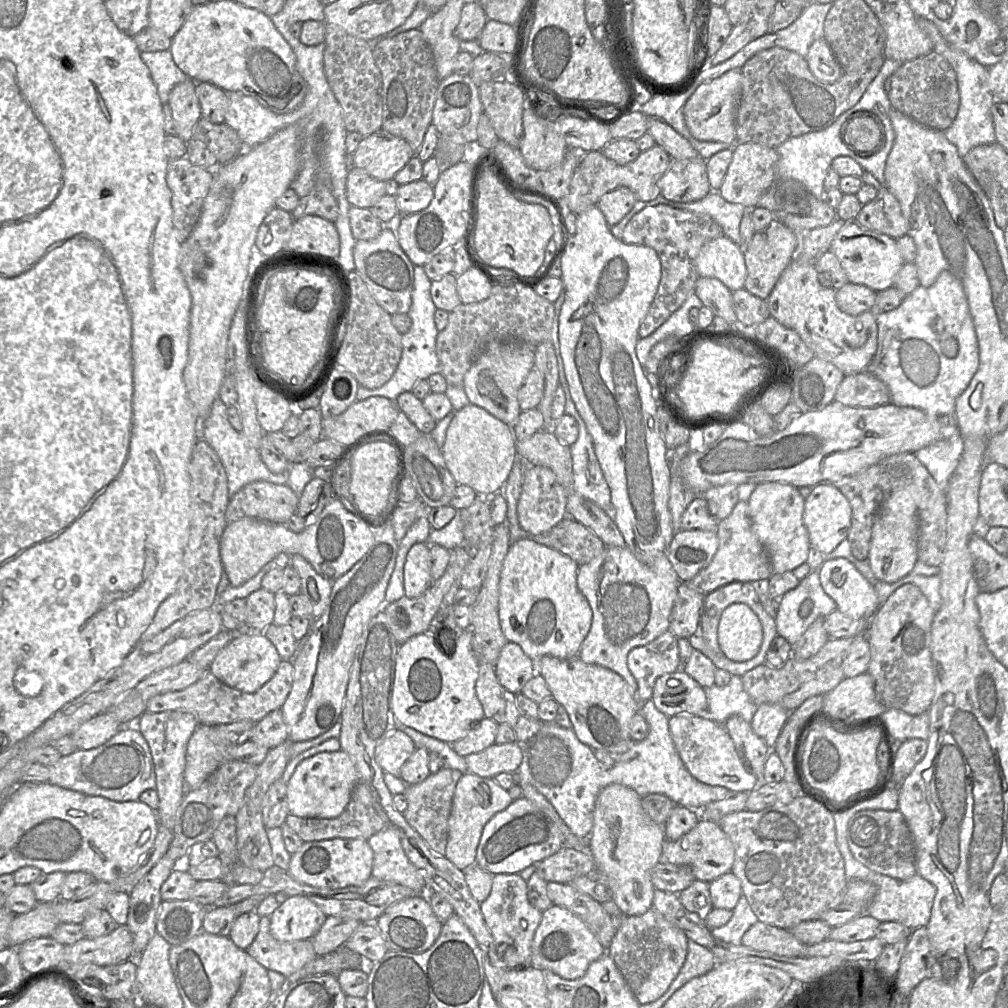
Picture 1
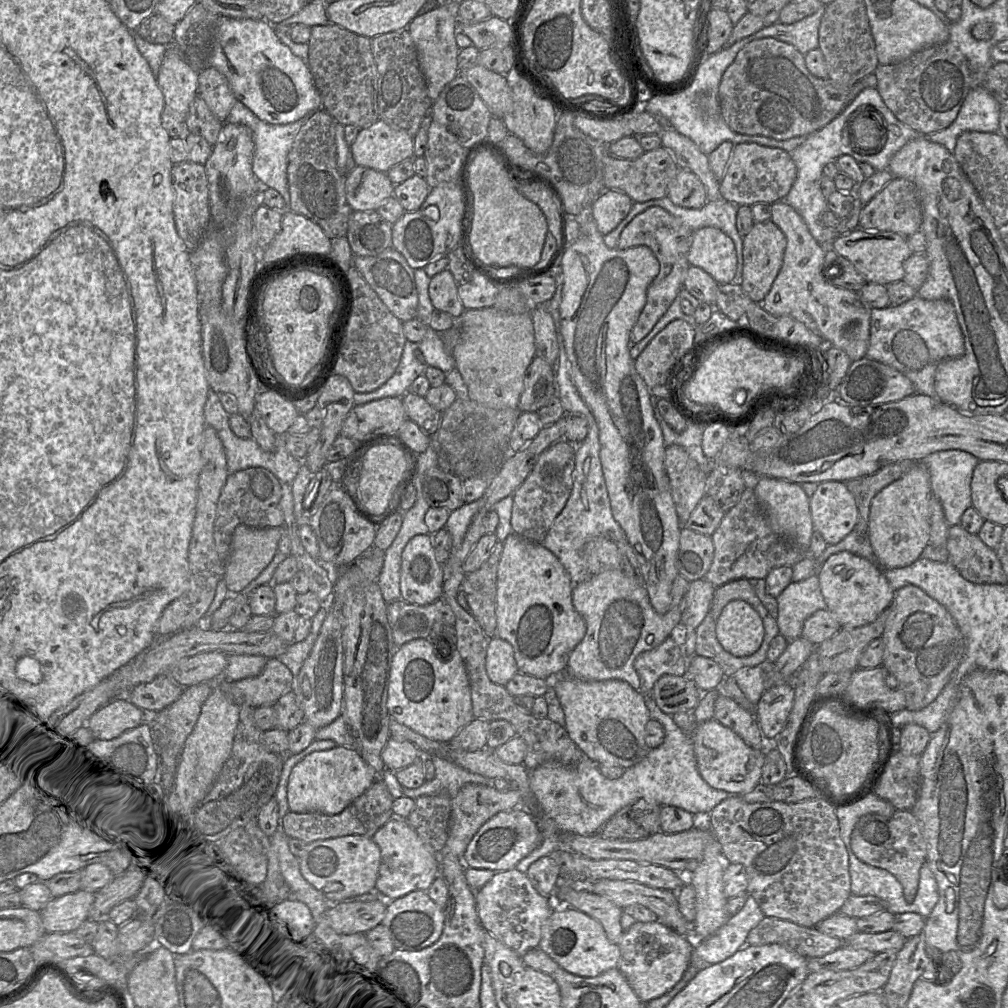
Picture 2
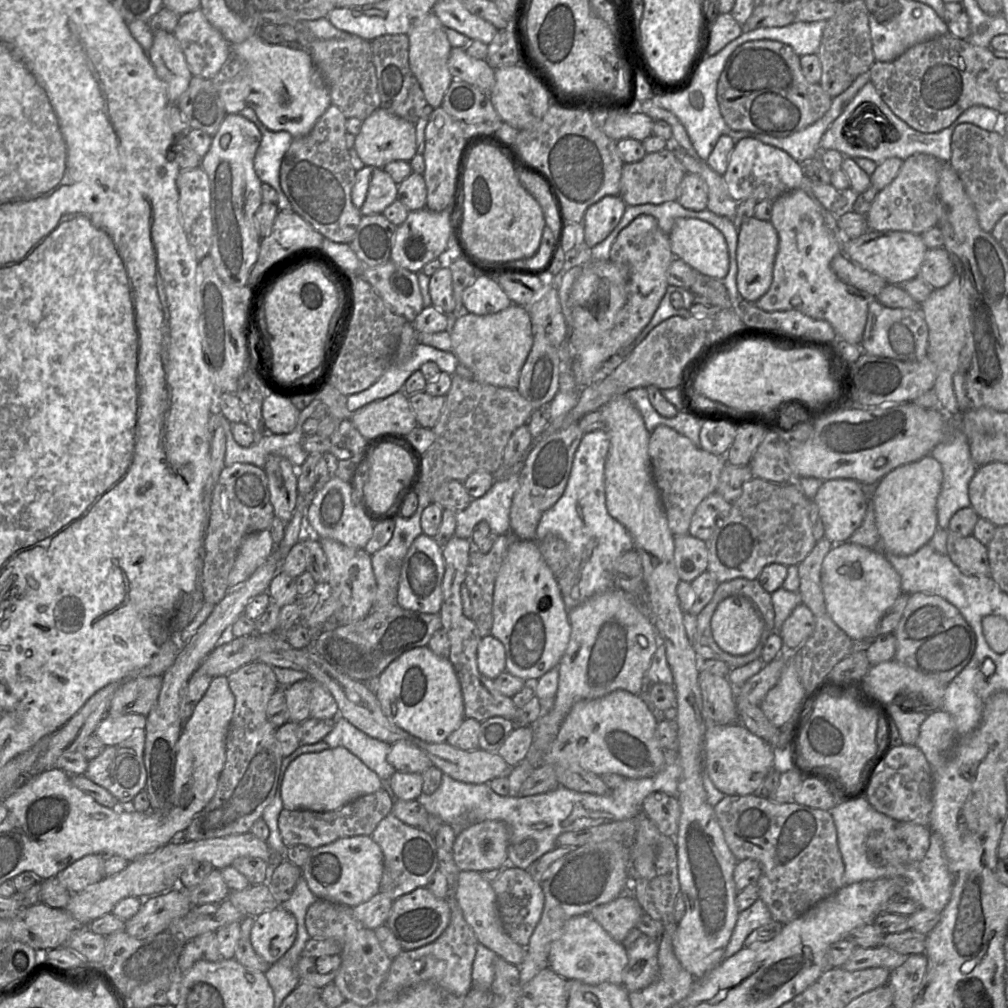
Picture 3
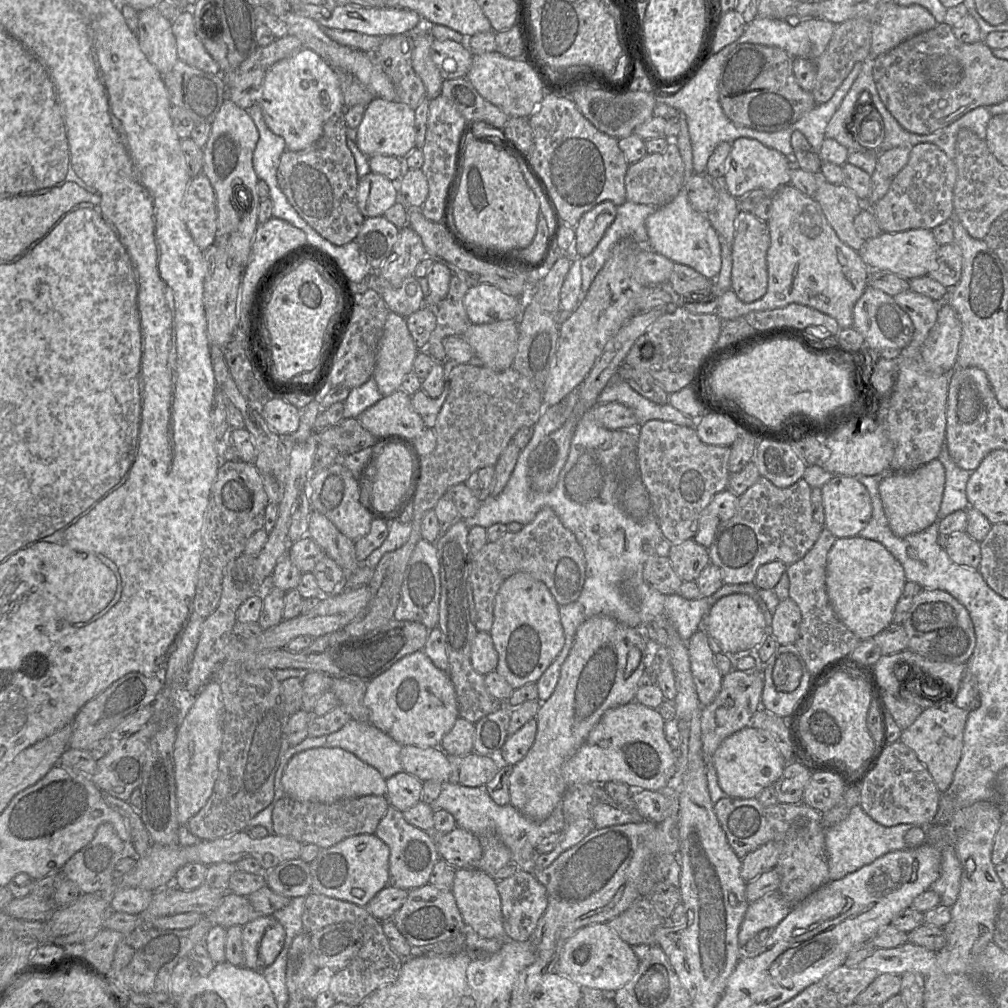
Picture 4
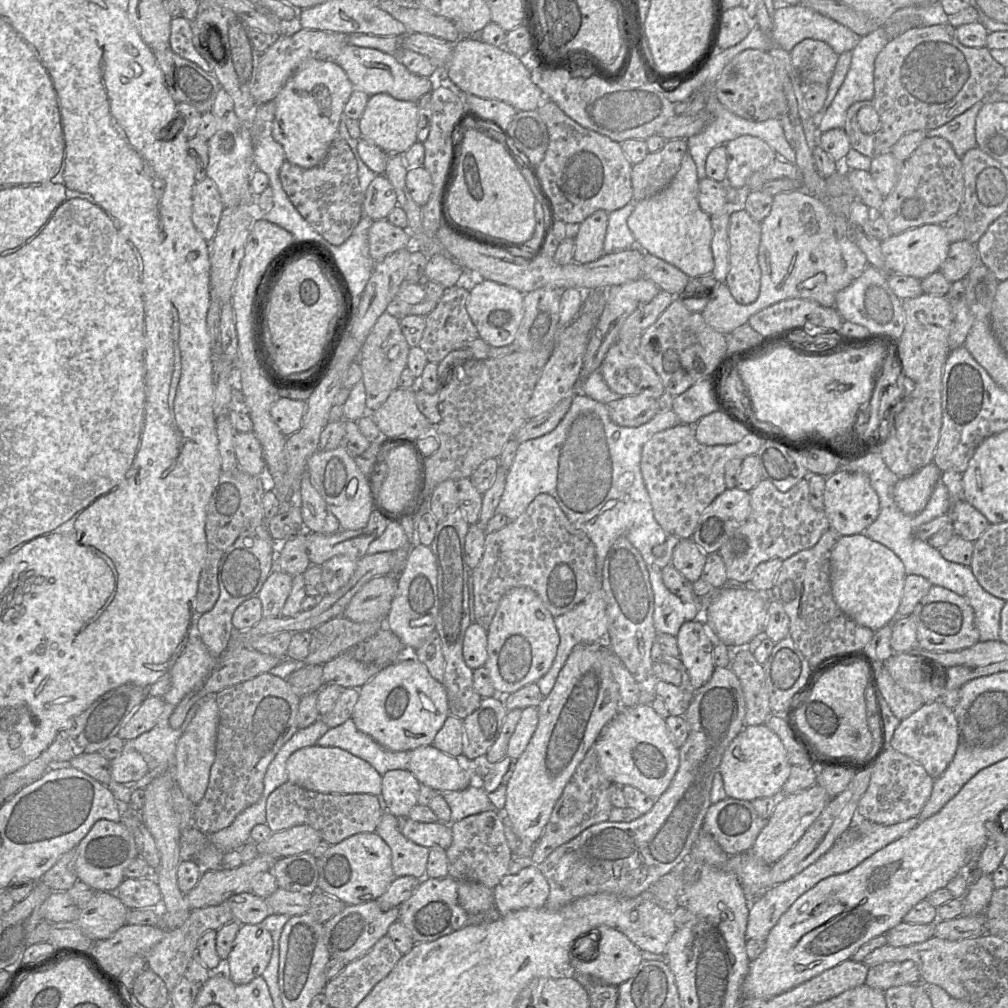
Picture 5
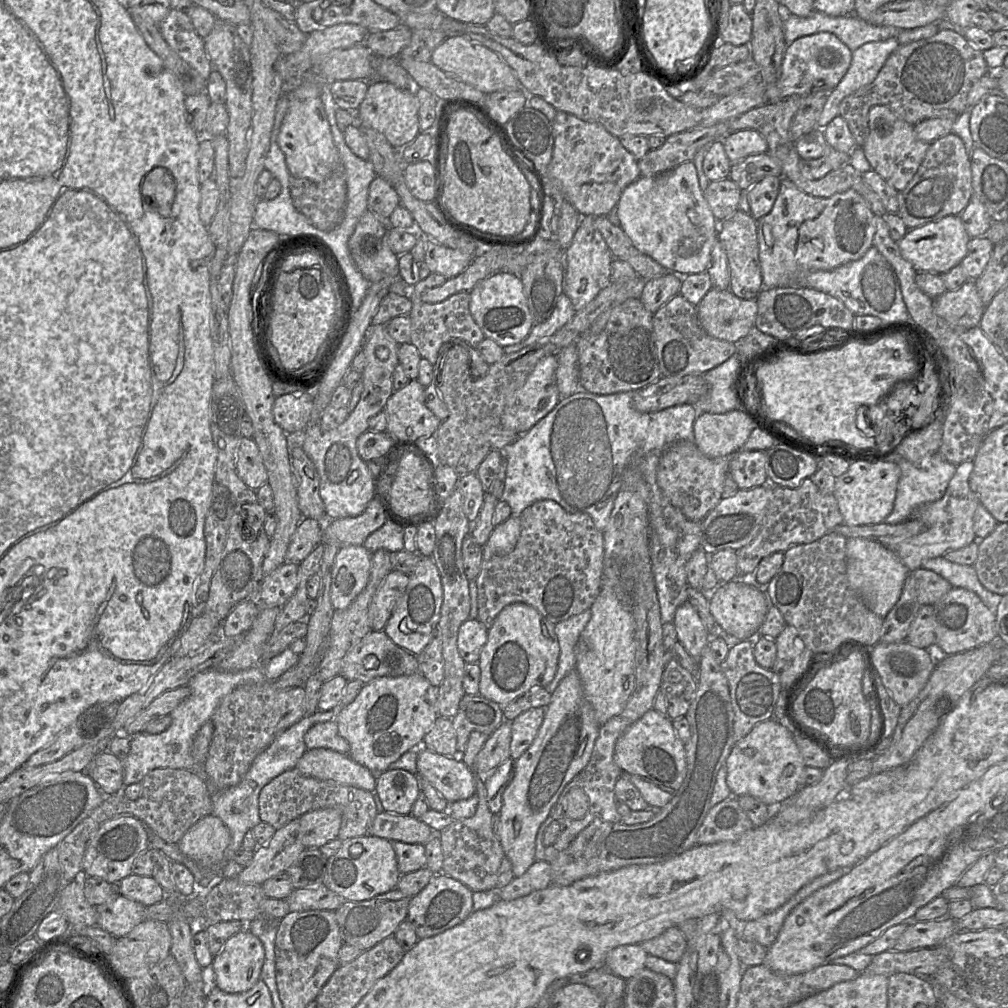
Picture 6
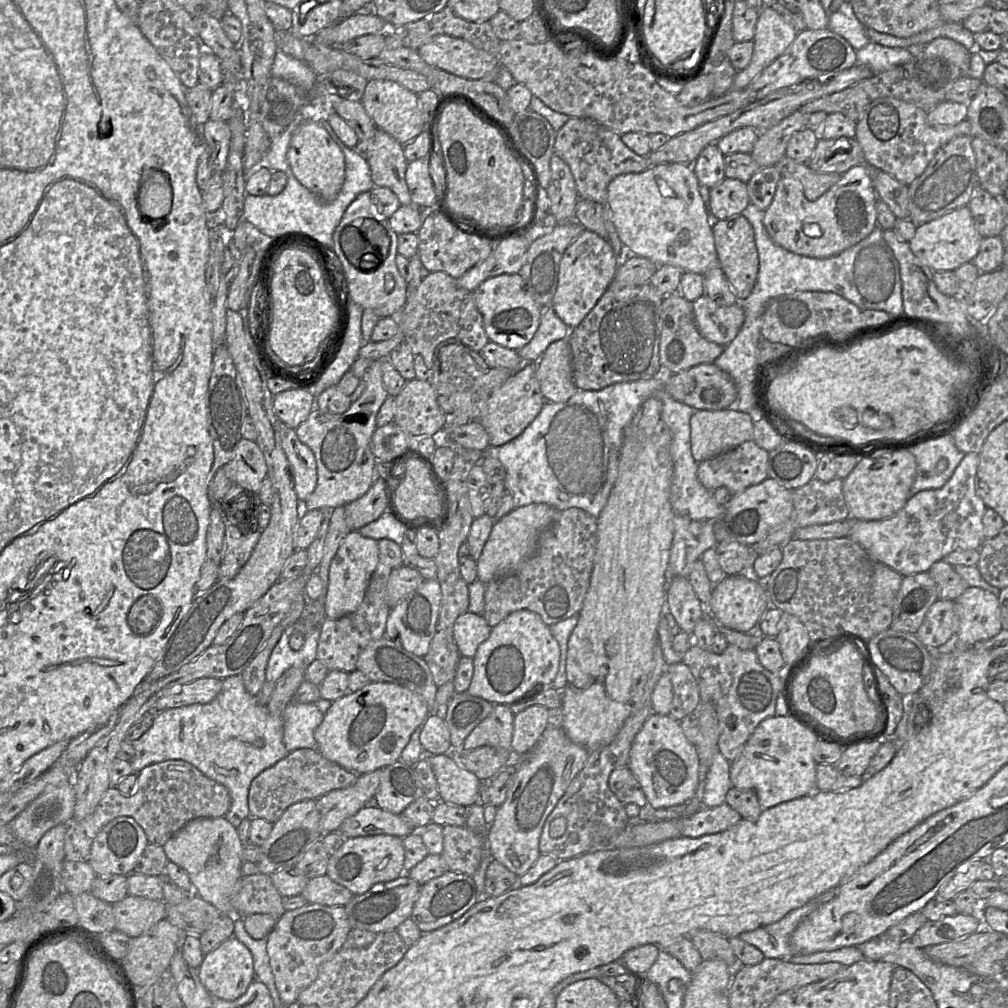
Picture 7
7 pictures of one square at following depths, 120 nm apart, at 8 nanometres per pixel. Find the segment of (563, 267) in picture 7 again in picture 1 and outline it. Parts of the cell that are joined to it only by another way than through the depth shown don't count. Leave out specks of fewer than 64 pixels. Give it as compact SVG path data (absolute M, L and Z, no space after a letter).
M618 187L605 193L598 201L597 207L603 213L609 227L618 224L634 207L635 194L626 187Z

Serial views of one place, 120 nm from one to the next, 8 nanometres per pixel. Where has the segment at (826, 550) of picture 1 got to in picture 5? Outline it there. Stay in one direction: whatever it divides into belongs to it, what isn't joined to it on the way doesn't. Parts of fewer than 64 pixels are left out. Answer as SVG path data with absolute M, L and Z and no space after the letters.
M836 471L827 476L824 490L824 511L830 529L841 536L850 536L864 532L878 517L880 506L876 491L869 479L861 474L847 471Z

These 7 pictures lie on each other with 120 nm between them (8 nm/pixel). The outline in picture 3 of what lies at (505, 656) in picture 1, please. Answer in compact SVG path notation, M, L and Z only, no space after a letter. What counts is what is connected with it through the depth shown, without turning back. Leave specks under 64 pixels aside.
M492 635L483 637L477 648L477 665L480 673L489 679L495 679L505 672L505 647Z

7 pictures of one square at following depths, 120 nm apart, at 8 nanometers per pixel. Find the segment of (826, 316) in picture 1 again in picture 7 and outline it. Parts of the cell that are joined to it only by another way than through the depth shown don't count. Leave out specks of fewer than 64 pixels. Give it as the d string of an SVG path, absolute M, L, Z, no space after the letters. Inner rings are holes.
M865 164L850 168L841 175L835 185L815 201L810 201L805 197L803 185L799 180L782 176L772 202L764 212L763 223L770 238L782 248L802 256L824 259L856 245L878 226L877 201L873 181ZM703 295L693 302L693 308L700 334L721 346L727 346L737 336L745 320L741 302L721 306Z

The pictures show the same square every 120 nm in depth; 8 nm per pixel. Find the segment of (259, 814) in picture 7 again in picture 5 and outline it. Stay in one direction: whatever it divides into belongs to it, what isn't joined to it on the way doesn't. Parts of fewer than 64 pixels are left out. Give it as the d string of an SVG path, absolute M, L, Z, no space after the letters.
M290 781L276 788L266 802L266 822L273 832L308 825L331 846L364 832L376 832L382 818L378 797L372 794L324 794L302 788Z

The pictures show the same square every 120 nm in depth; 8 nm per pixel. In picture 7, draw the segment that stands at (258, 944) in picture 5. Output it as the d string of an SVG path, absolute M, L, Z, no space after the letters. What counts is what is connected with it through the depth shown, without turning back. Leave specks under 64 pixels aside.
M234 936L205 954L197 973L211 995L227 1001L241 997L256 979L251 951Z

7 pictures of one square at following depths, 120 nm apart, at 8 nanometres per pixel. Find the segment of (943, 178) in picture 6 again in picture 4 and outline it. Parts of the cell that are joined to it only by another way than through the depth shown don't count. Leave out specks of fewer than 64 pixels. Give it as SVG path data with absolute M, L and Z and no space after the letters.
M933 143L915 145L911 149L907 164L892 179L885 196L871 207L882 232L932 230L951 219L955 182L956 166L953 159Z

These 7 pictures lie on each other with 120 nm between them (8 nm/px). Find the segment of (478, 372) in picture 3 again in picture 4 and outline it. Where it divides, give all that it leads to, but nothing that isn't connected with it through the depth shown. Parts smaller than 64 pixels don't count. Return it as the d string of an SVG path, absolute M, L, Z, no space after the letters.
M518 320L471 323L462 335L482 365L496 371L510 368L517 353Z

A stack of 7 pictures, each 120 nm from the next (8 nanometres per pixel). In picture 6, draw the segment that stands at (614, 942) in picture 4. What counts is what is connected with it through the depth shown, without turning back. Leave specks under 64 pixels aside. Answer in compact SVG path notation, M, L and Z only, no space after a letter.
M640 944L621 945L607 954L604 966L627 980L645 967L647 956L647 952Z

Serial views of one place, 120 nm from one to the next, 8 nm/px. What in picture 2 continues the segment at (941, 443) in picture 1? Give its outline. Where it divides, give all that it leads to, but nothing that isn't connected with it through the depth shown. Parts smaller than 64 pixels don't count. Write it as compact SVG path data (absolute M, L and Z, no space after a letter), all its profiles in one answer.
M944 450L934 452L919 462L922 462L929 472L932 494L940 501L948 525L960 525L963 513L972 507L971 480L980 461L962 450Z

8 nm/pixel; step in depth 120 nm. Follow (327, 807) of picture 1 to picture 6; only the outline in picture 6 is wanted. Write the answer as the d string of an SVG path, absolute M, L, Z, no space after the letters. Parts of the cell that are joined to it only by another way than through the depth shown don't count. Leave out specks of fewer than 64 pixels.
M325 748L306 750L297 761L296 768L318 780L331 780L375 792L377 774L337 751Z

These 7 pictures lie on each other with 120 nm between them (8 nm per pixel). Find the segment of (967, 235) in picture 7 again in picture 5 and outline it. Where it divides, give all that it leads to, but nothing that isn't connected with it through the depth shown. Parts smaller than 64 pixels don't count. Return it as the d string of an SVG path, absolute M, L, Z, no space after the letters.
M925 224L882 241L881 251L888 271L922 280L939 271L948 257L950 244L942 225Z

